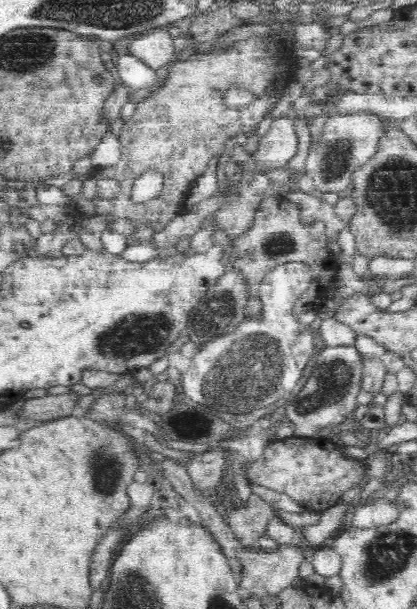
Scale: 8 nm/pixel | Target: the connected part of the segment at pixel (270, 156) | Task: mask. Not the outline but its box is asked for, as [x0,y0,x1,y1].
[250,115,298,169]

